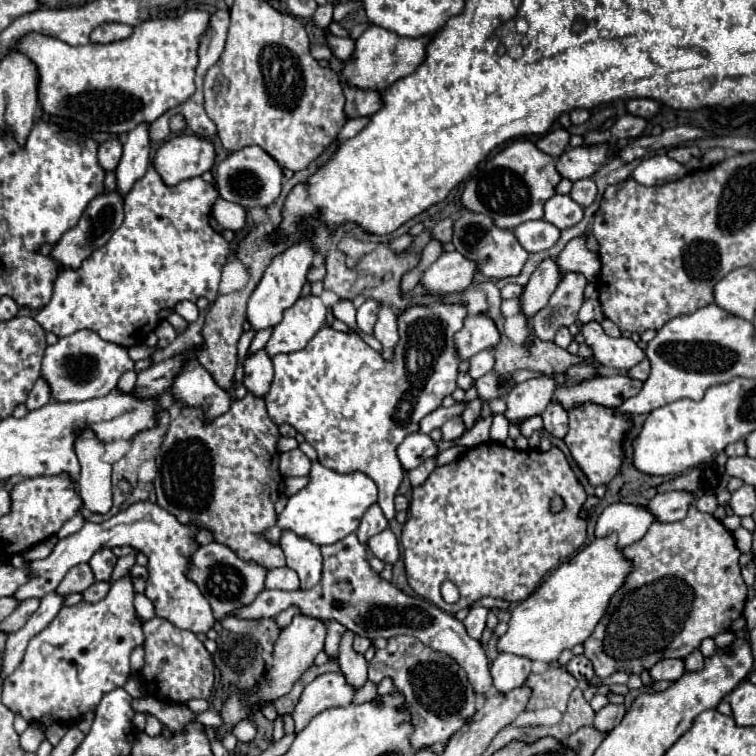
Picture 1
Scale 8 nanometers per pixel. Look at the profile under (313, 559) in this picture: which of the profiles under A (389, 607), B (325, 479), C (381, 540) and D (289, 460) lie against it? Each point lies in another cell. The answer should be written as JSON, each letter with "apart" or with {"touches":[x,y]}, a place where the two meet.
{"A":{"touches":[320,575]},"B":{"touches":[298,535]},"C":"apart","D":"apart"}

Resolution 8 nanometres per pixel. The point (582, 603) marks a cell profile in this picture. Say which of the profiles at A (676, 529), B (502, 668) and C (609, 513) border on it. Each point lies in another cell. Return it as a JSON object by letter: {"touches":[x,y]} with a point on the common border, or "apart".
{"A":{"touches":[614,593]},"B":{"touches":[519,656]},"C":{"touches":[610,535]}}

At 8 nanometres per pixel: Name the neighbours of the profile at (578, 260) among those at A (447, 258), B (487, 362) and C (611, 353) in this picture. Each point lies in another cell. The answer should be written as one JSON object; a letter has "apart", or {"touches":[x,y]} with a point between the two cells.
{"A":"apart","B":"apart","C":"apart"}

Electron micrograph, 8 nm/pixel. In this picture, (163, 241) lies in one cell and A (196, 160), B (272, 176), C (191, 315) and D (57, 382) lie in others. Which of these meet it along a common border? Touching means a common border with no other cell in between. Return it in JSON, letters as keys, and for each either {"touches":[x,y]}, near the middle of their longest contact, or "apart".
{"A":{"touches":[165,182]},"B":{"touches":[216,188]},"C":{"touches":[185,300]},"D":{"touches":[97,335]}}

